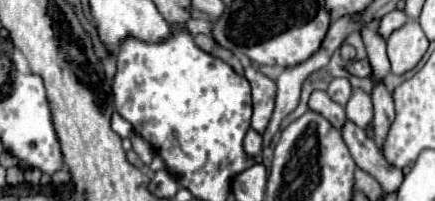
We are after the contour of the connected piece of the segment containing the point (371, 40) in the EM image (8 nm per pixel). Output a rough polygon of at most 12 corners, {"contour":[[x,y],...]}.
{"contour":[[378,20],[362,28],[374,80],[390,72],[386,40],[376,34]]}

